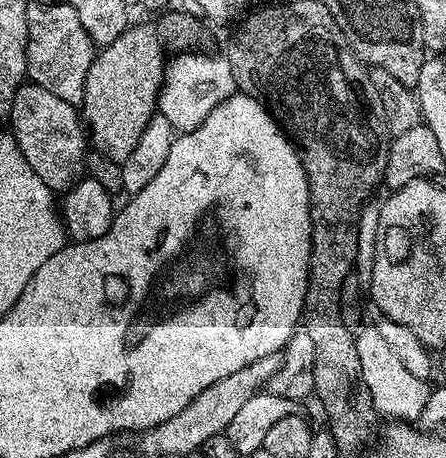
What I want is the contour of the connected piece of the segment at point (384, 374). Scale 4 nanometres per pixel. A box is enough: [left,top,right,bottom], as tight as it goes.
[356,326,429,422]

